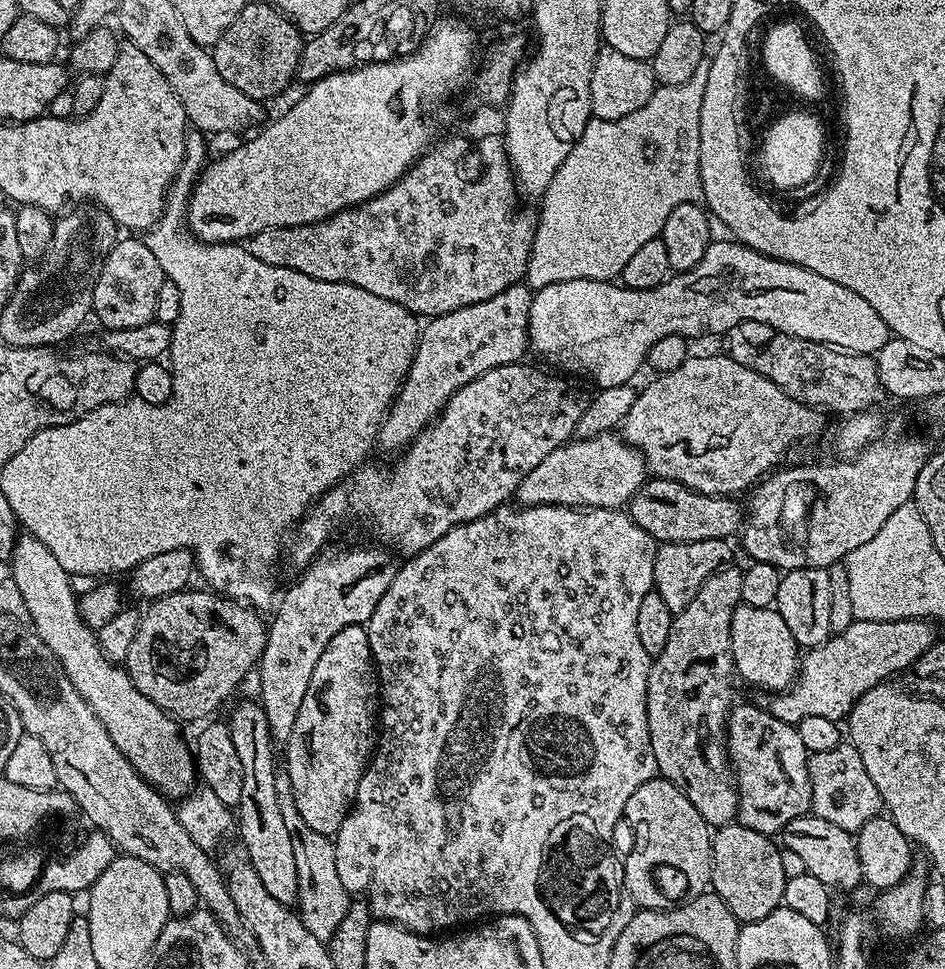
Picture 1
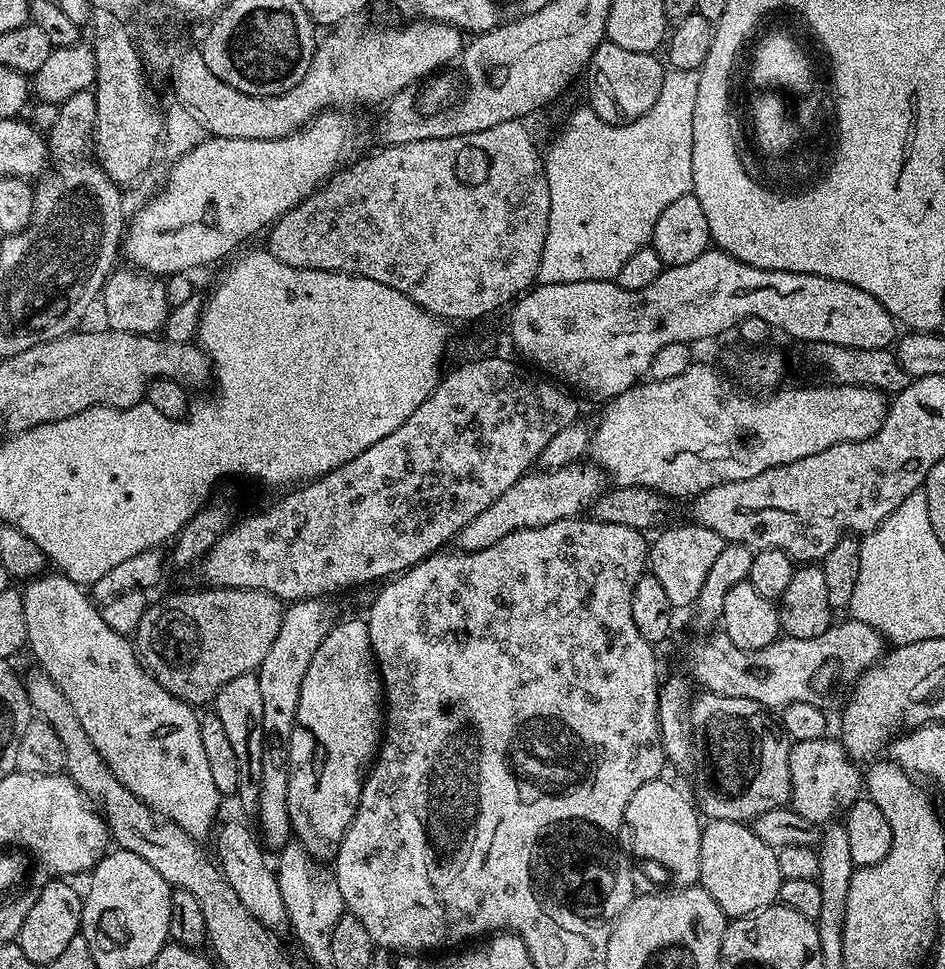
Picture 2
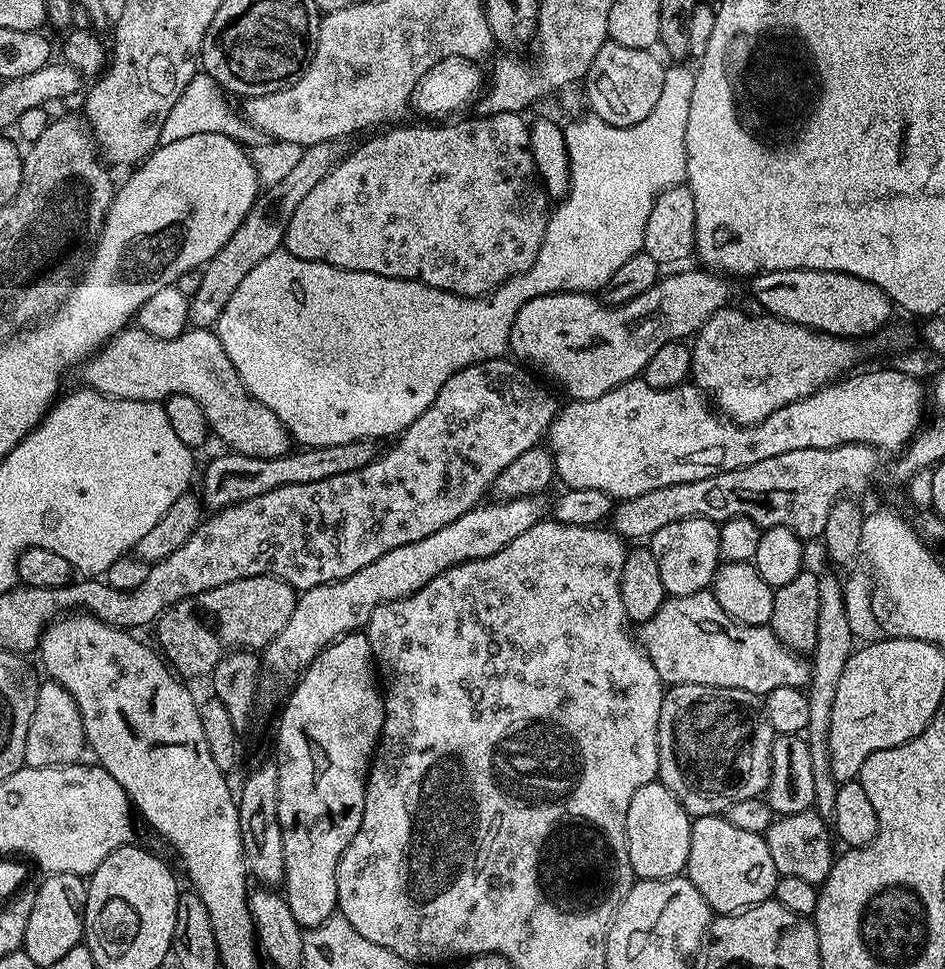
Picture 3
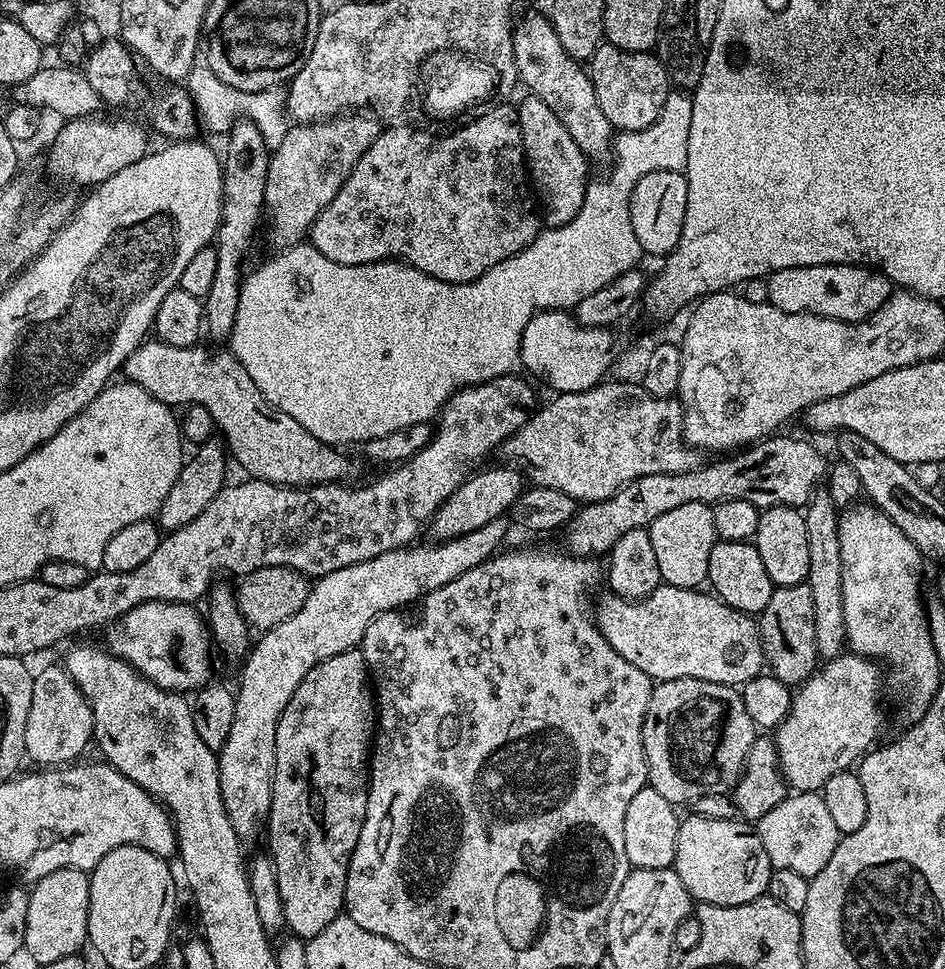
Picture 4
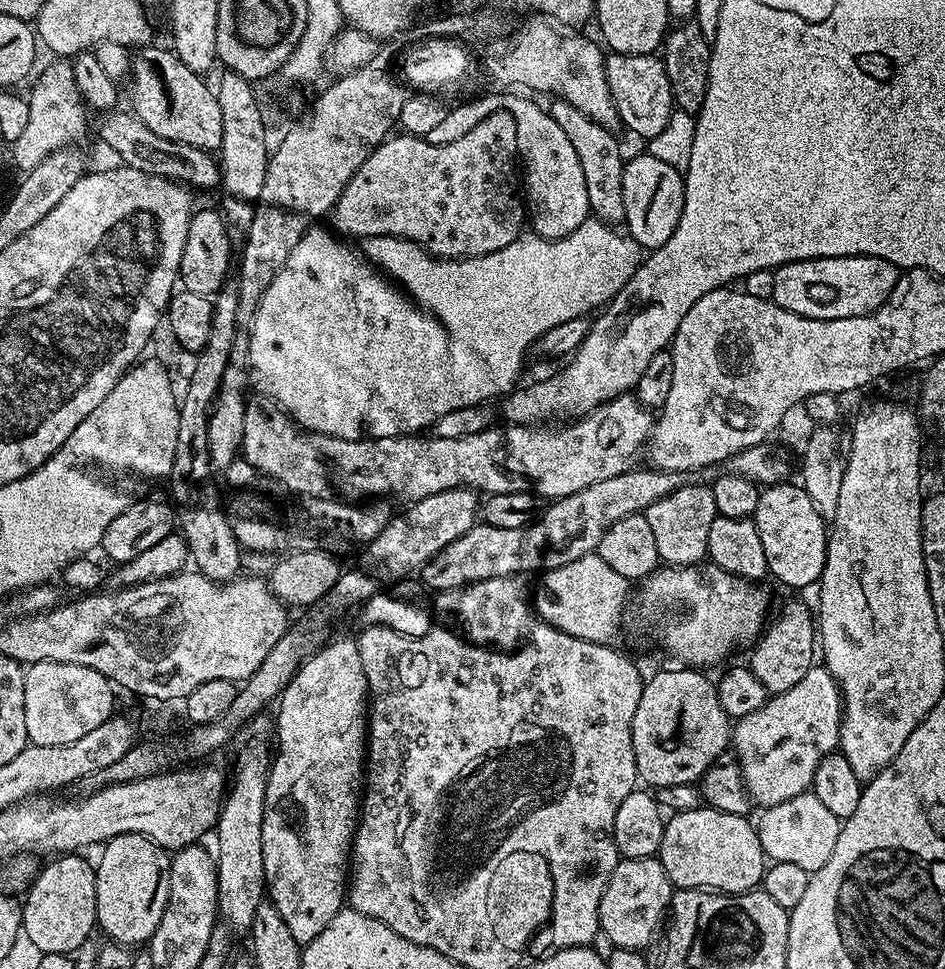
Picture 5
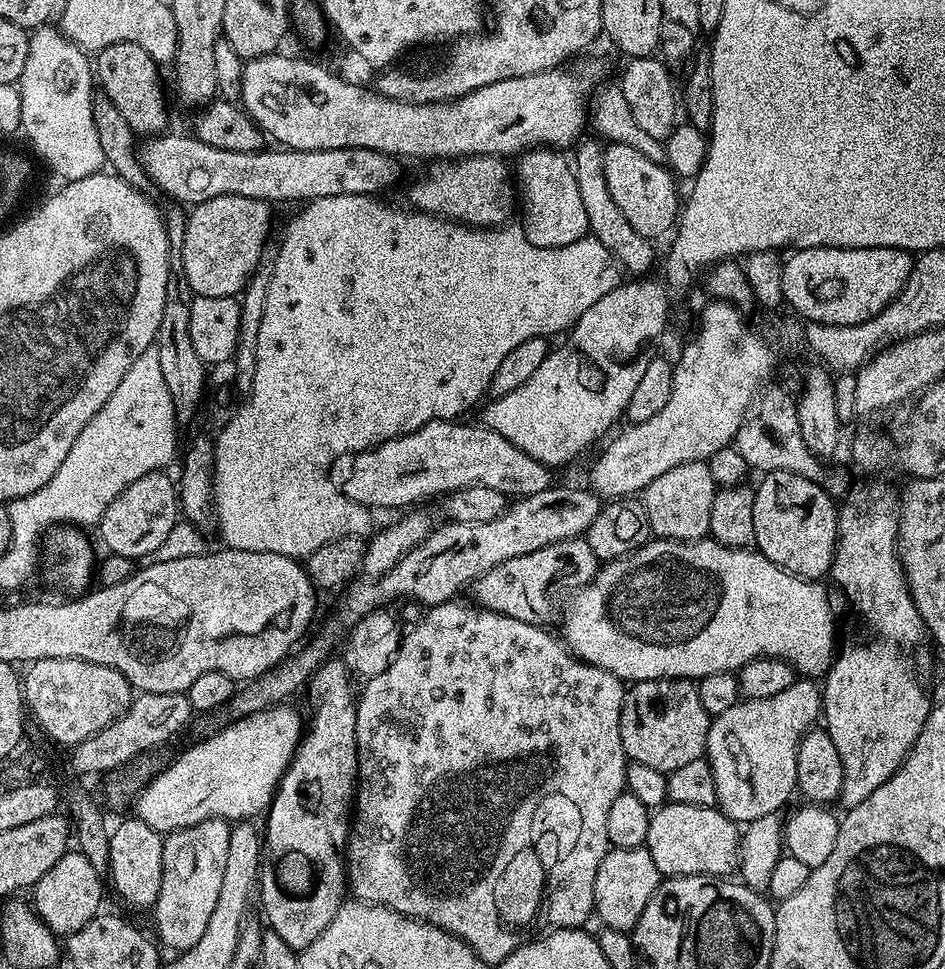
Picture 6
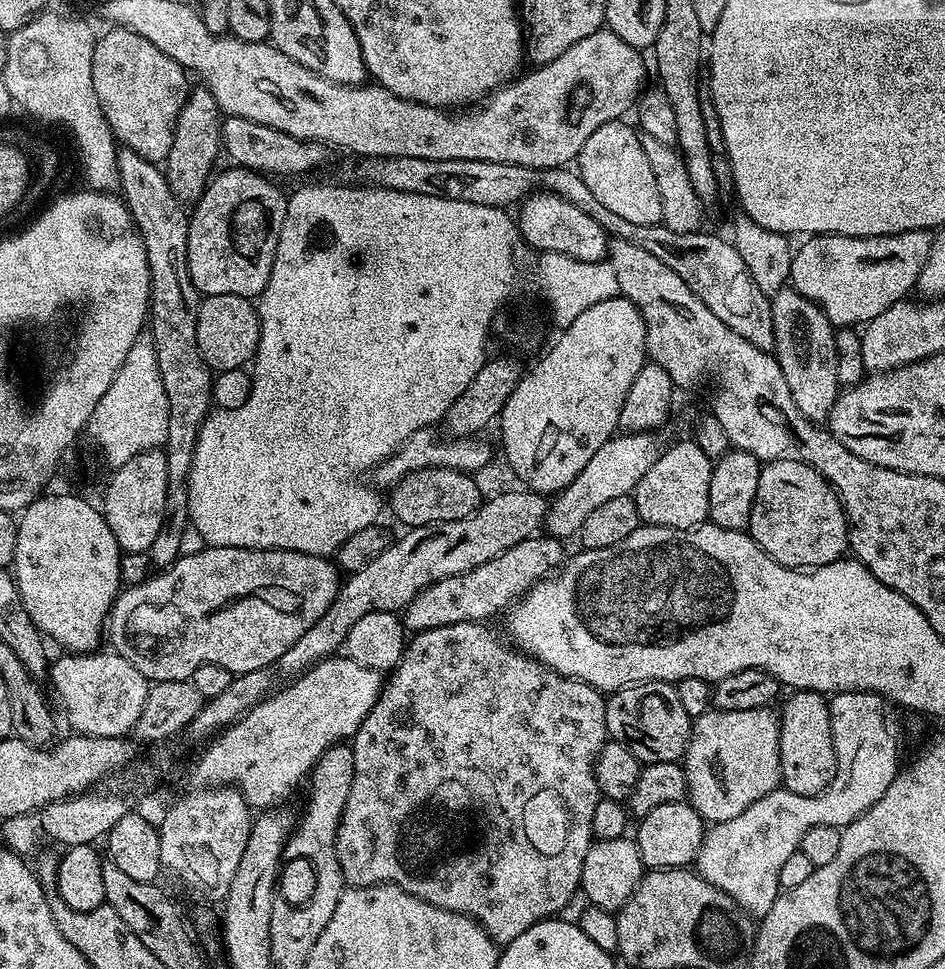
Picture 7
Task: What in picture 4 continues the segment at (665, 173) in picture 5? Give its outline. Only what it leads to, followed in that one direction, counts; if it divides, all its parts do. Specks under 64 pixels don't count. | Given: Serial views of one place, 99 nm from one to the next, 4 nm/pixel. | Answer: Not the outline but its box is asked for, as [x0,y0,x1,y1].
[630,170,688,258]

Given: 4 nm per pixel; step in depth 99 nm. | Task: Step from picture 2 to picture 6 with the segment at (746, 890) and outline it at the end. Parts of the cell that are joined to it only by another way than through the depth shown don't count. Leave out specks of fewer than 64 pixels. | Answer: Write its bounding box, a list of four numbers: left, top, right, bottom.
[646,802,741,878]

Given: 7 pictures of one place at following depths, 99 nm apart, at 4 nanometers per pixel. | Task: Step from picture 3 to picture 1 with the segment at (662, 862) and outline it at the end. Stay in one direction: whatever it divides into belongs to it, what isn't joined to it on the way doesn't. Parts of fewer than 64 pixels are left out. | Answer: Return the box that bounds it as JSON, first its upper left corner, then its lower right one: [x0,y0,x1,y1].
[622,778,712,910]

